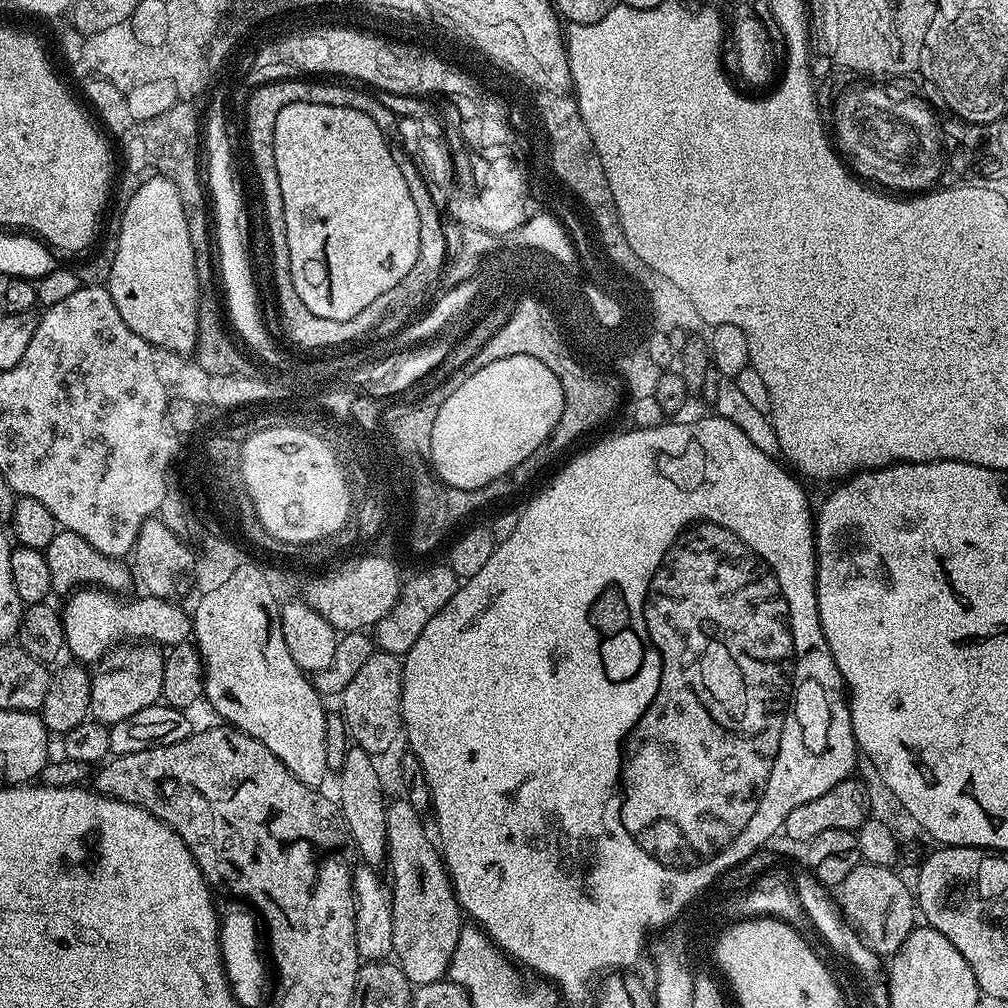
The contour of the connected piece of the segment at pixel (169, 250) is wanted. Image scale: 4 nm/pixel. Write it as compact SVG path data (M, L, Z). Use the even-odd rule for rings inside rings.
M154 176L138 186L126 202L120 233L114 240L115 252L106 269L108 293L122 314L122 322L153 349L195 353L200 292L188 216L178 186L165 176Z

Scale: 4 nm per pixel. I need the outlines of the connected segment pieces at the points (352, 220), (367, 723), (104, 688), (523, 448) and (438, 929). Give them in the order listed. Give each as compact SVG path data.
M298 101L294 105L286 106L278 114L278 122L274 122L274 158L278 166L278 182L282 186L282 206L284 207L284 221L286 222L286 242L289 243L289 274L292 276L294 290L306 304L308 310L321 318L336 320L352 319L360 310L377 303L387 297L390 290L394 290L410 274L414 262L418 262L418 209L410 198L410 190L406 186L406 178L402 178L400 161L392 156L393 145L388 144L384 137L385 129L370 114L362 110L350 110L342 106L311 105L310 102Z
M377 650L358 674L354 674L350 686L342 693L344 725L348 728L351 743L368 753L380 752L391 744L397 743L402 736L402 682L404 665L401 657L391 656L389 652Z
M125 642L111 649L91 673L91 719L111 726L157 703L162 697L164 658L165 653L151 642Z
M533 356L498 358L498 362L490 362L490 366L468 373L458 390L449 394L431 417L431 471L440 483L458 490L474 490L507 477L523 459L529 458L550 438L562 416L563 388L564 381L558 372Z
M405 798L391 801L387 805L386 814L386 846L388 847L386 869L392 875L390 897L393 914L394 942L392 951L395 963L406 974L413 986L429 984L445 979L450 966L450 958L454 958L454 946L458 946L458 934L462 927L460 903L456 900L456 892L452 889L452 879L444 866L444 857L439 847L428 837L428 828L424 825L422 812L415 809Z

